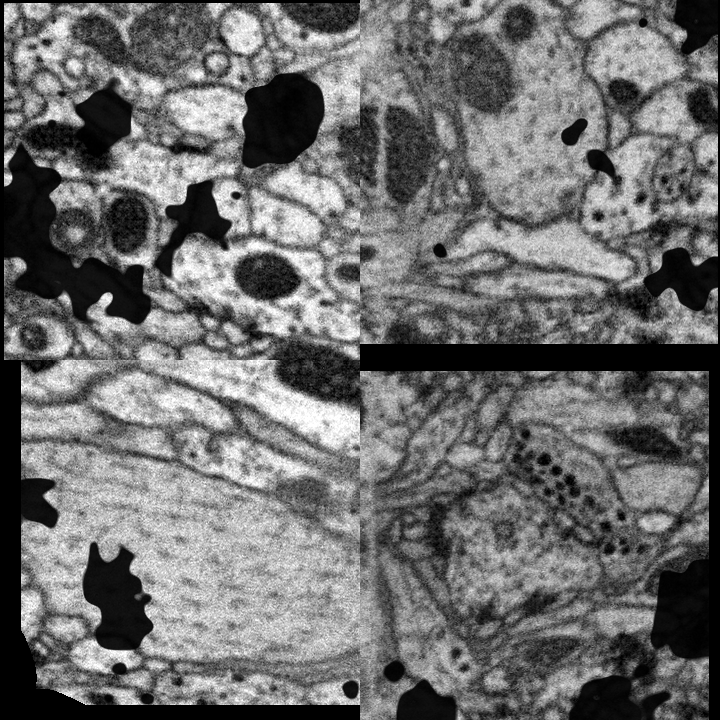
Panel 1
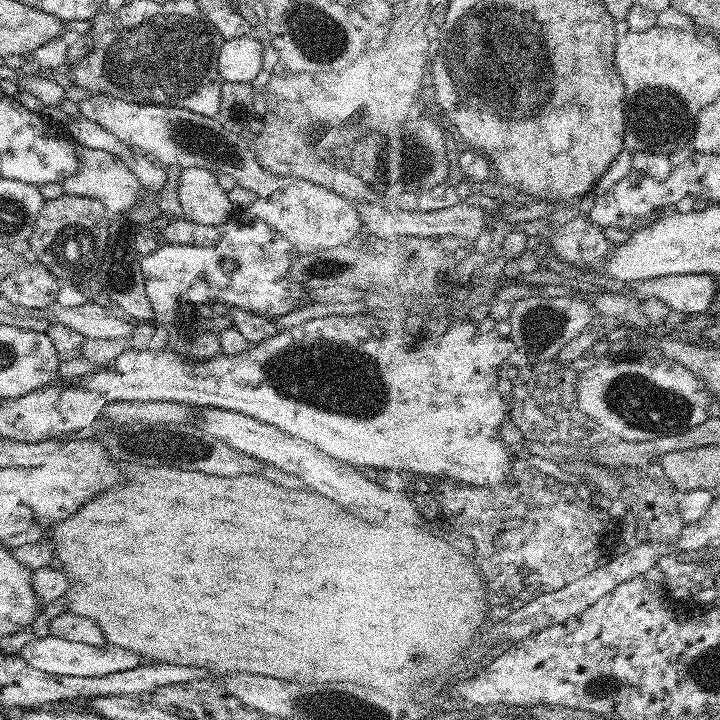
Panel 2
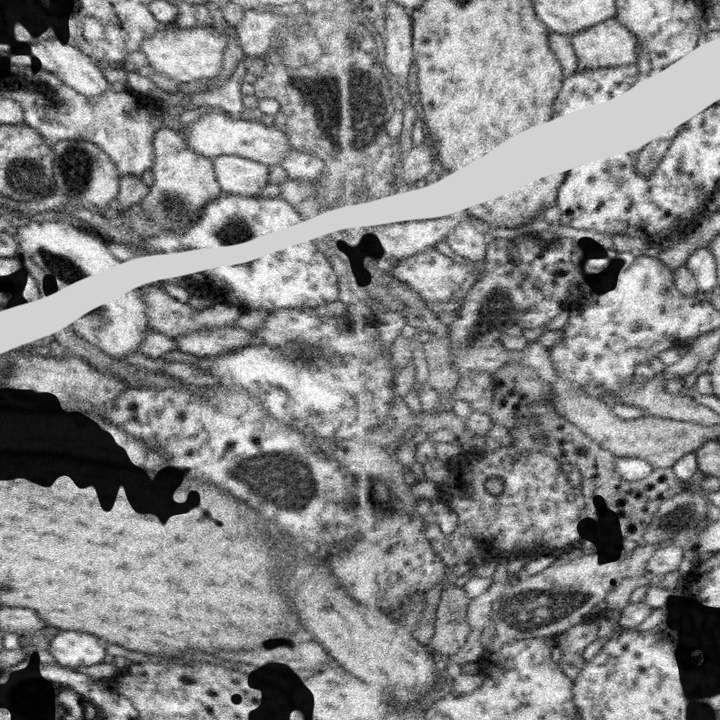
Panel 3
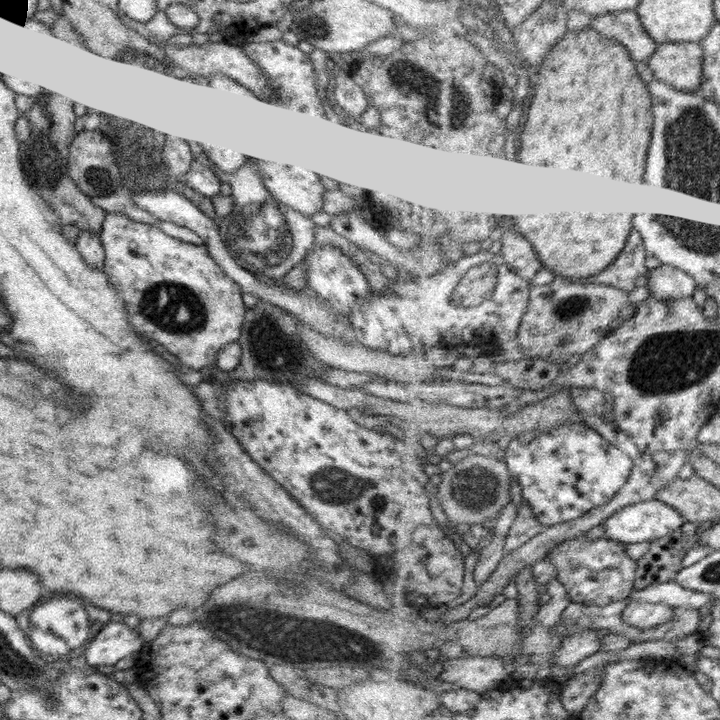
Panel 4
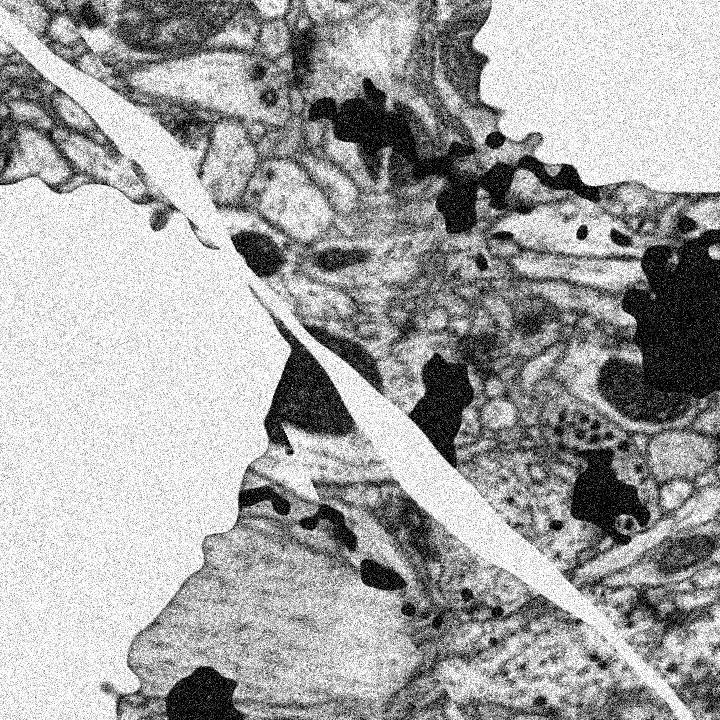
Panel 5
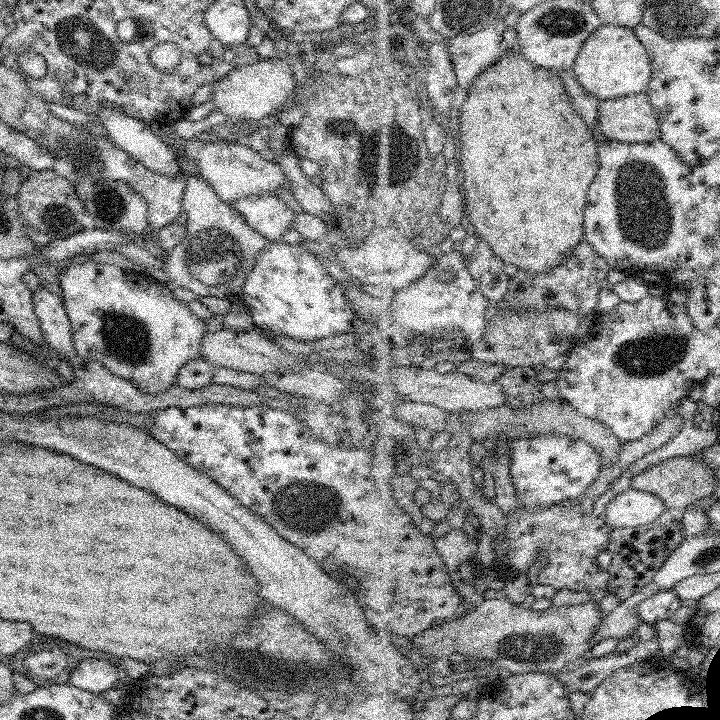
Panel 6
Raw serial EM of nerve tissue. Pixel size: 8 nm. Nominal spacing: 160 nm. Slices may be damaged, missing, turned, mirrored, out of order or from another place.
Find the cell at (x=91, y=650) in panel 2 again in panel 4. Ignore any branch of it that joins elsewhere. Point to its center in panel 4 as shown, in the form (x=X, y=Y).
(x=114, y=642)

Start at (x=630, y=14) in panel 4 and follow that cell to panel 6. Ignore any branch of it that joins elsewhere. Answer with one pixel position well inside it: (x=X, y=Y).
(x=589, y=107)

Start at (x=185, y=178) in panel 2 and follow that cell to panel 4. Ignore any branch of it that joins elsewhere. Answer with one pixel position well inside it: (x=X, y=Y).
(x=265, y=238)

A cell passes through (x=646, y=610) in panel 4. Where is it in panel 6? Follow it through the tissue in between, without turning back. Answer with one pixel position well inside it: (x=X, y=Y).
(x=663, y=606)

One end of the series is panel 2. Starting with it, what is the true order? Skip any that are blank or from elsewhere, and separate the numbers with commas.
2, 5, 1, 3, 6, 4

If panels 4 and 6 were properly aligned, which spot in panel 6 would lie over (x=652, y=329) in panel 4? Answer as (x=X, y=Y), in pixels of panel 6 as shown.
(x=612, y=336)

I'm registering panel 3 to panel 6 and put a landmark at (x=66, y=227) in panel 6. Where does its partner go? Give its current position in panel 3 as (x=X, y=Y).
(x=28, y=182)

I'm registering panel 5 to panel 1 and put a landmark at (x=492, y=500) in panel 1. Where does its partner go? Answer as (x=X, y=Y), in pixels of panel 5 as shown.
(x=511, y=463)

